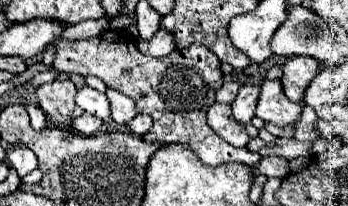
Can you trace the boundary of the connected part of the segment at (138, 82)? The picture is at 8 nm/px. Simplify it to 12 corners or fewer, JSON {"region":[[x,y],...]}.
{"region":[[126,30],[56,40],[54,70],[98,76],[154,120],[150,144],[258,164],[206,124],[218,56],[142,54]]}

